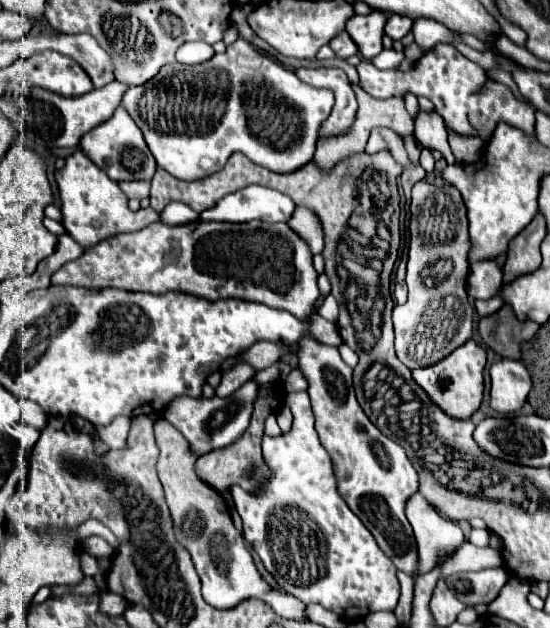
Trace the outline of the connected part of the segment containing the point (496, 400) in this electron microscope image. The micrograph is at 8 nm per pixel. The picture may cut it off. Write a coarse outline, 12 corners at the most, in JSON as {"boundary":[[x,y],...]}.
{"boundary":[[521,360],[489,370],[491,408],[521,410],[533,382]]}

